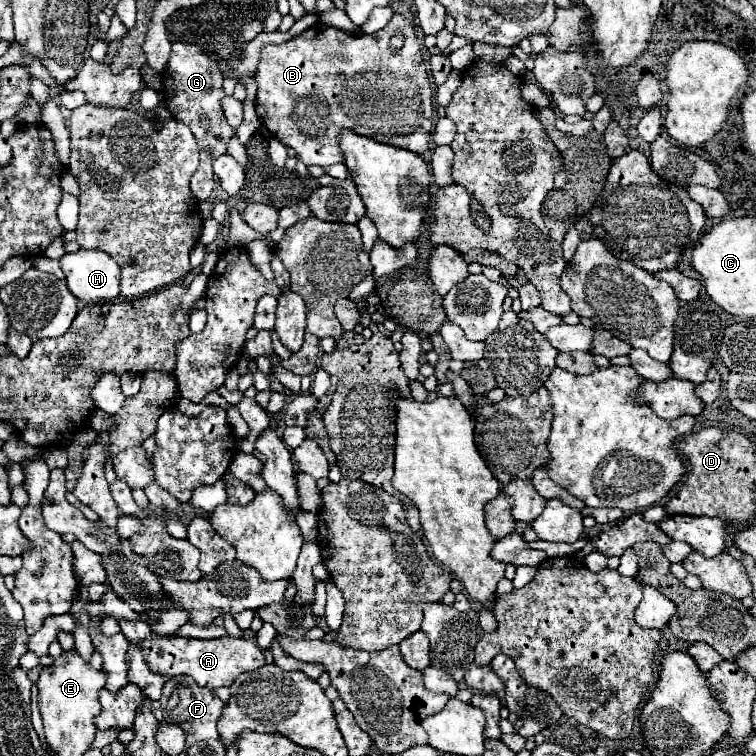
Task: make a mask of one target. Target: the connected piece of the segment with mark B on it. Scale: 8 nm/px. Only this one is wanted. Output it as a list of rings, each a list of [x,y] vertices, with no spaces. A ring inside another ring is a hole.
[[[394,14],[392,20],[374,34],[346,34],[326,24],[316,24],[280,46],[264,46],[258,68],[256,112],[282,144],[296,150],[298,160],[306,166],[326,168],[344,162],[344,154],[338,144],[338,134],[342,130],[352,130],[360,136],[404,148],[414,154],[426,154],[438,120],[436,90],[438,86],[426,62],[426,46],[418,38],[416,26],[404,16]],[[396,32],[404,36],[404,44],[402,48],[392,50],[390,38]]]

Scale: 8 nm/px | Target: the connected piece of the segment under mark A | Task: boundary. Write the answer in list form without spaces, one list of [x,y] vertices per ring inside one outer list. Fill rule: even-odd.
[[[150,636],[142,644],[144,658],[148,666],[154,672],[160,672],[164,680],[180,674],[190,674],[200,686],[208,690],[216,690],[220,686],[230,686],[232,680],[240,672],[256,670],[266,664],[262,650],[258,644],[250,638],[232,638],[232,636],[222,636],[222,638],[212,638],[212,640],[194,640],[194,638],[180,638],[180,636]]]

